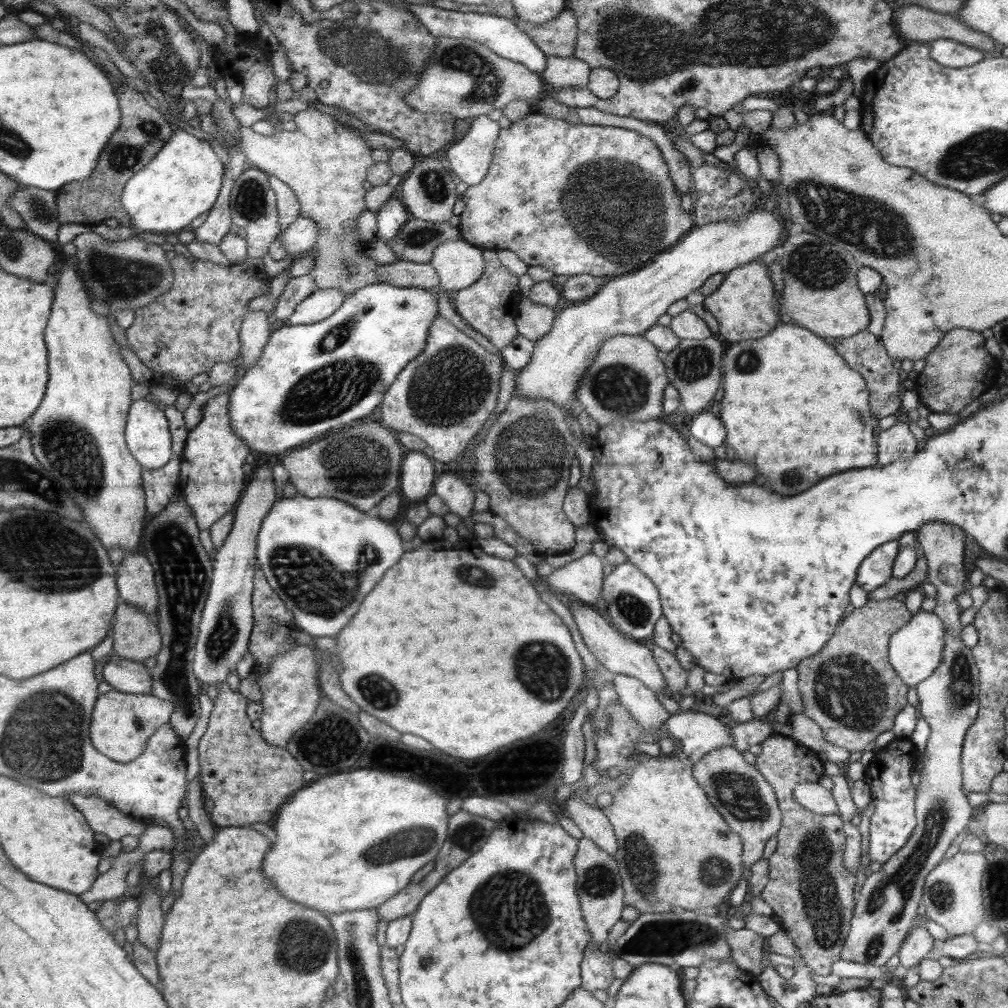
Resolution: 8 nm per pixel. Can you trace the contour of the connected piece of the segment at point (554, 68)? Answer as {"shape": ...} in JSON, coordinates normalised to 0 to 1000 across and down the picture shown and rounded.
{"shape":[[[543,57],[543,67],[538,71],[540,79],[550,88],[573,85],[580,87],[584,80],[585,67],[578,60],[566,57]]]}

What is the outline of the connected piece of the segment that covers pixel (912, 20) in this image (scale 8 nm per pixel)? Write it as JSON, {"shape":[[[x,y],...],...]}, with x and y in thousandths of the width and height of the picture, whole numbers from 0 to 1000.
{"shape":[[[885,5],[886,22],[893,37],[924,42],[930,38],[939,38],[964,46],[979,56],[986,52],[988,42],[976,32],[970,32],[940,14],[931,14],[915,6]]]}

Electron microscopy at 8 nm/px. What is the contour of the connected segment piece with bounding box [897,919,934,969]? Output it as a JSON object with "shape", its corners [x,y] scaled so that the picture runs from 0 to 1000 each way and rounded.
{"shape":[[[913,912],[907,918],[899,933],[894,937],[890,947],[893,951],[893,956],[900,961],[904,958],[913,956],[913,953],[923,948],[927,937],[927,930],[919,922],[913,918]]]}

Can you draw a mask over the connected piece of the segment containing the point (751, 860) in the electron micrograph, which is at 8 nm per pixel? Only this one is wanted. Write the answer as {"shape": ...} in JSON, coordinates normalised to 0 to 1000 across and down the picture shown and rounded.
{"shape":[[[716,740],[698,748],[688,758],[688,770],[724,824],[736,831],[736,859],[745,860],[756,851],[762,832],[775,821],[775,805],[766,780],[727,740]]]}

